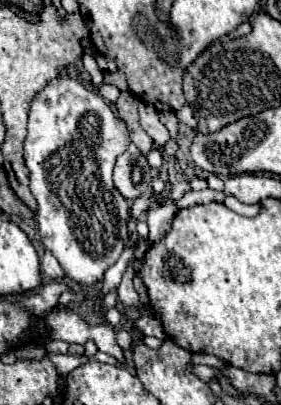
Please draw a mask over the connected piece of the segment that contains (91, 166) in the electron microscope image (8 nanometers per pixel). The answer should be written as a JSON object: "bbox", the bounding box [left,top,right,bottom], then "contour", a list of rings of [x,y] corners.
{"bbox":[25,76,129,284],"contour":[[[57,76],[35,94],[29,110],[29,134],[25,138],[25,164],[29,168],[29,190],[39,202],[37,226],[43,246],[53,252],[65,274],[79,284],[95,284],[123,252],[123,238],[129,234],[129,206],[117,192],[111,172],[119,154],[127,150],[129,132],[103,96],[87,88],[79,78]]]}

